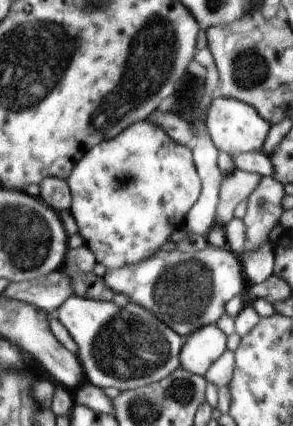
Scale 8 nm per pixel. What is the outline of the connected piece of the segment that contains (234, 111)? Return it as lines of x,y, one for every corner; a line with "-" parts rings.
214,96
206,108
204,115
207,133
213,145
219,152
225,152
228,156
237,153
249,153
249,151
260,151
265,143
271,125
253,109
253,106
233,98

